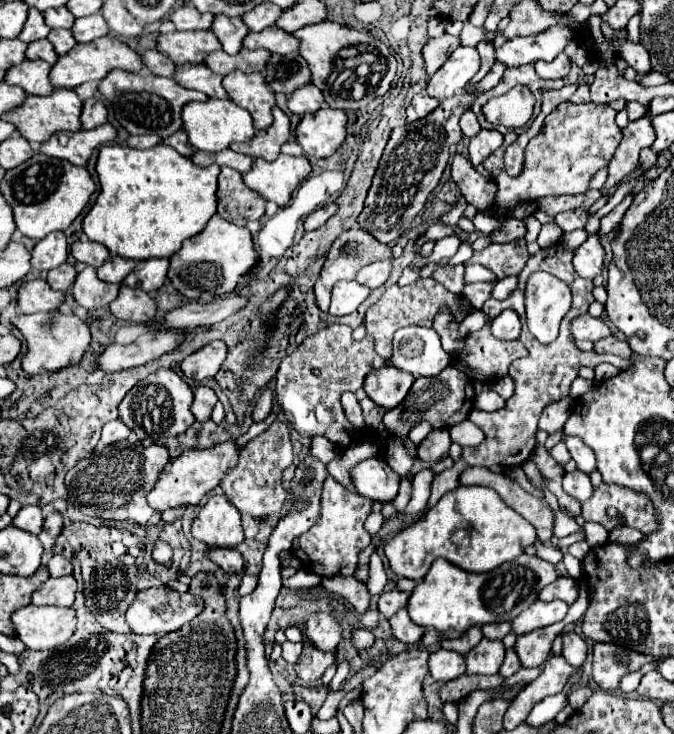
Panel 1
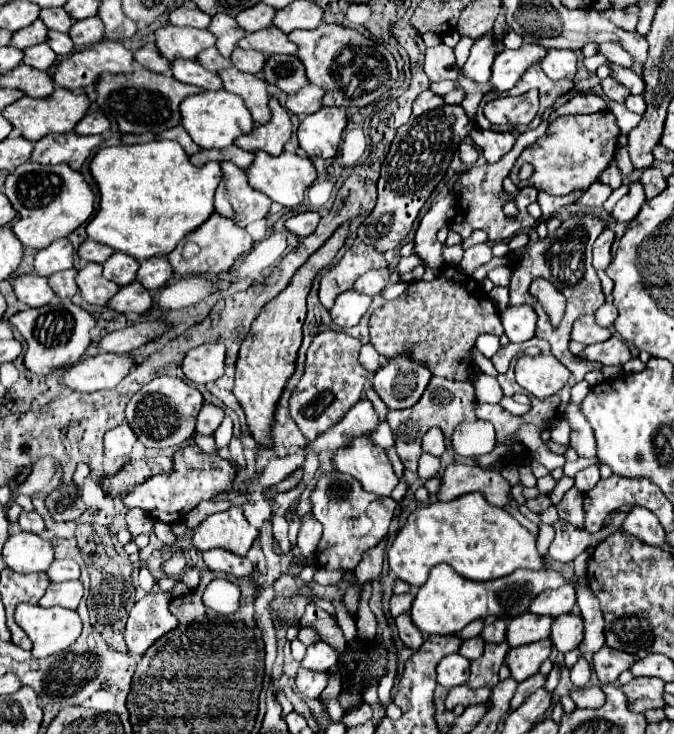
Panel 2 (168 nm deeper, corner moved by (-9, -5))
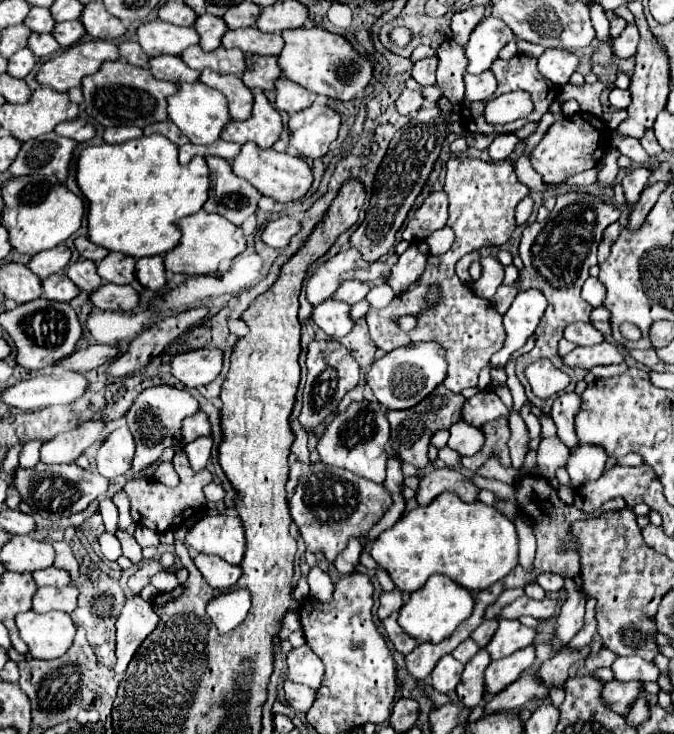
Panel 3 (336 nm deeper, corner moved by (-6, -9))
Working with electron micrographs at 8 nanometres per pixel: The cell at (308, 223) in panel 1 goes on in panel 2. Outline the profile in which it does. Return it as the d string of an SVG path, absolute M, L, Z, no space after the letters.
M305 211L305 213L297 213L291 219L287 219L285 227L293 233L297 233L299 237L307 237L315 231L317 223L321 221L321 215L317 211Z

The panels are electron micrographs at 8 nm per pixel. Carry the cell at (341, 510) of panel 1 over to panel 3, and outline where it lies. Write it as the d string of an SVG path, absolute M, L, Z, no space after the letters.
M318 461L310 463L300 477L300 483L294 491L294 507L292 497L288 499L288 505L290 513L294 513L294 523L298 525L306 551L314 555L322 553L328 561L334 561L336 555L348 545L350 537L360 537L362 541L366 539L368 531L392 505L392 495L384 485Z

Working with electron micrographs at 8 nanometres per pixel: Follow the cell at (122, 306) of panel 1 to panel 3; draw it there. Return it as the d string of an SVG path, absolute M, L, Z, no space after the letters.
M104 283L90 293L90 301L104 311L132 311L138 305L138 293L130 285Z

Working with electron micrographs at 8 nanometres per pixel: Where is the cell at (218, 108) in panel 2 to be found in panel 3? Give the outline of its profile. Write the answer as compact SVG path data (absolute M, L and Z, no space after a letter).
M200 81L178 85L178 93L170 95L166 101L168 101L168 115L170 115L172 123L176 123L178 129L192 143L198 143L198 145L210 145L212 141L216 141L220 131L224 129L224 125L230 121L224 95L212 87L206 87Z

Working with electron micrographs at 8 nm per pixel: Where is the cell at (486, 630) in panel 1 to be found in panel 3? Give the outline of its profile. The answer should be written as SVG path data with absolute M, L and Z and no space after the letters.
M488 619L488 621L484 621L470 637L472 637L480 647L486 647L496 629L498 629L498 621L496 621L496 619Z

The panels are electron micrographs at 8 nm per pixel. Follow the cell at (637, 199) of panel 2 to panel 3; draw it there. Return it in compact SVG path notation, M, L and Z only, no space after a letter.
M638 167L638 169L632 169L630 173L626 173L626 177L622 179L622 187L624 187L624 193L626 193L626 201L628 205L632 207L640 193L644 191L644 187L648 185L648 179L650 179L652 171L648 167Z

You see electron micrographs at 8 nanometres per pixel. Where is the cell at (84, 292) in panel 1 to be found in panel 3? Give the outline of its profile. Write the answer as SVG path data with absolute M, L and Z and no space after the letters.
M84 259L84 261L76 261L72 263L68 269L66 269L68 277L86 293L92 293L96 291L100 285L102 285L102 279L100 275L96 273L96 263Z

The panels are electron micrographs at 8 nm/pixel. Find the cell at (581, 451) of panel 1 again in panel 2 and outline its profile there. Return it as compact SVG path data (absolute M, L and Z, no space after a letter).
M569 403L565 417L569 419L569 425L571 425L571 447L577 451L579 457L593 459L597 455L597 443L595 443L593 431L591 431L587 419L583 417L581 409L577 405Z

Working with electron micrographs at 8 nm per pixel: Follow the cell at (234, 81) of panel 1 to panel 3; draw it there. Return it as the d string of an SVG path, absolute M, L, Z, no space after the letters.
M212 69L200 73L200 81L208 87L220 91L228 101L228 111L232 119L248 119L252 111L252 91L236 75L222 75Z

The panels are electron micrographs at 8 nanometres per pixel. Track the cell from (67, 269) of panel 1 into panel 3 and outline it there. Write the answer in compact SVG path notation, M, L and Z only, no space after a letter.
M64 271L56 273L56 275L50 275L48 279L42 281L42 295L48 297L48 299L52 299L52 301L68 303L78 293L80 293L80 289L68 279L68 275Z

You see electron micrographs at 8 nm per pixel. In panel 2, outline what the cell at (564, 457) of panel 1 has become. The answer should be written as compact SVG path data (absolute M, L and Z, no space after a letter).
M563 476L556 484L553 491L550 493L549 497L553 505L557 506L565 493L574 486L574 478Z

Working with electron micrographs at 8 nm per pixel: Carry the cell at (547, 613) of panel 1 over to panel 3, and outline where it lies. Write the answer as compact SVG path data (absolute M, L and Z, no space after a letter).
M500 621L498 631L494 633L494 637L490 639L488 647L484 647L490 655L490 659L502 659L512 655L514 651L528 647L534 643L534 635L536 631L530 627L524 627L520 621Z

